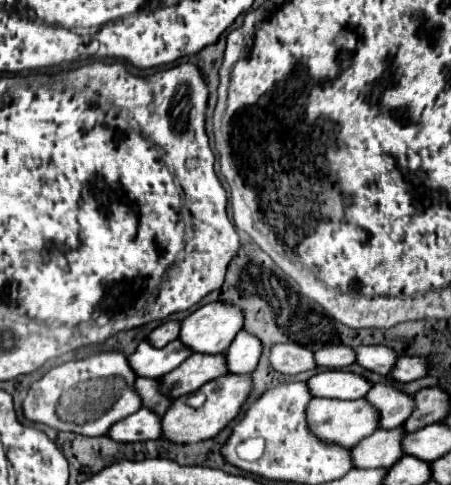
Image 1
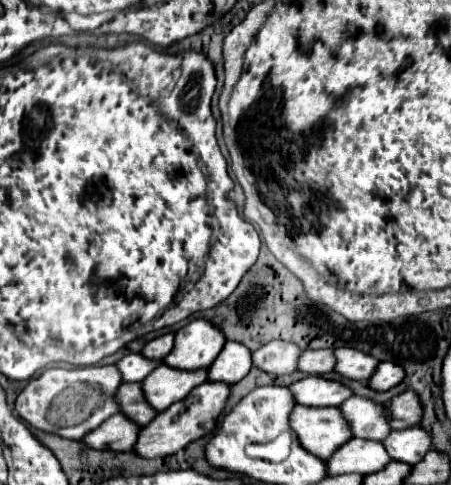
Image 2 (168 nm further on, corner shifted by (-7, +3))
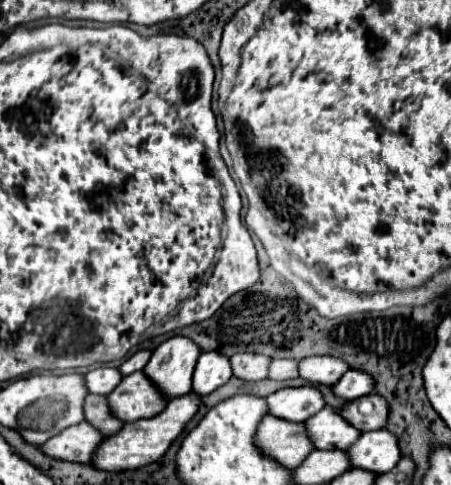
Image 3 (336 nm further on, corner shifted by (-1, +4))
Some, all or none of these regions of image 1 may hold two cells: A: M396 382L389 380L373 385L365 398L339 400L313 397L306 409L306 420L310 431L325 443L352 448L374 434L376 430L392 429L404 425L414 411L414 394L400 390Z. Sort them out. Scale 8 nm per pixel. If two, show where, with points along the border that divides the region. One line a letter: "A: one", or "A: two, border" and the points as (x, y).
A: two, border (364, 398), (380, 412), (380, 428)

